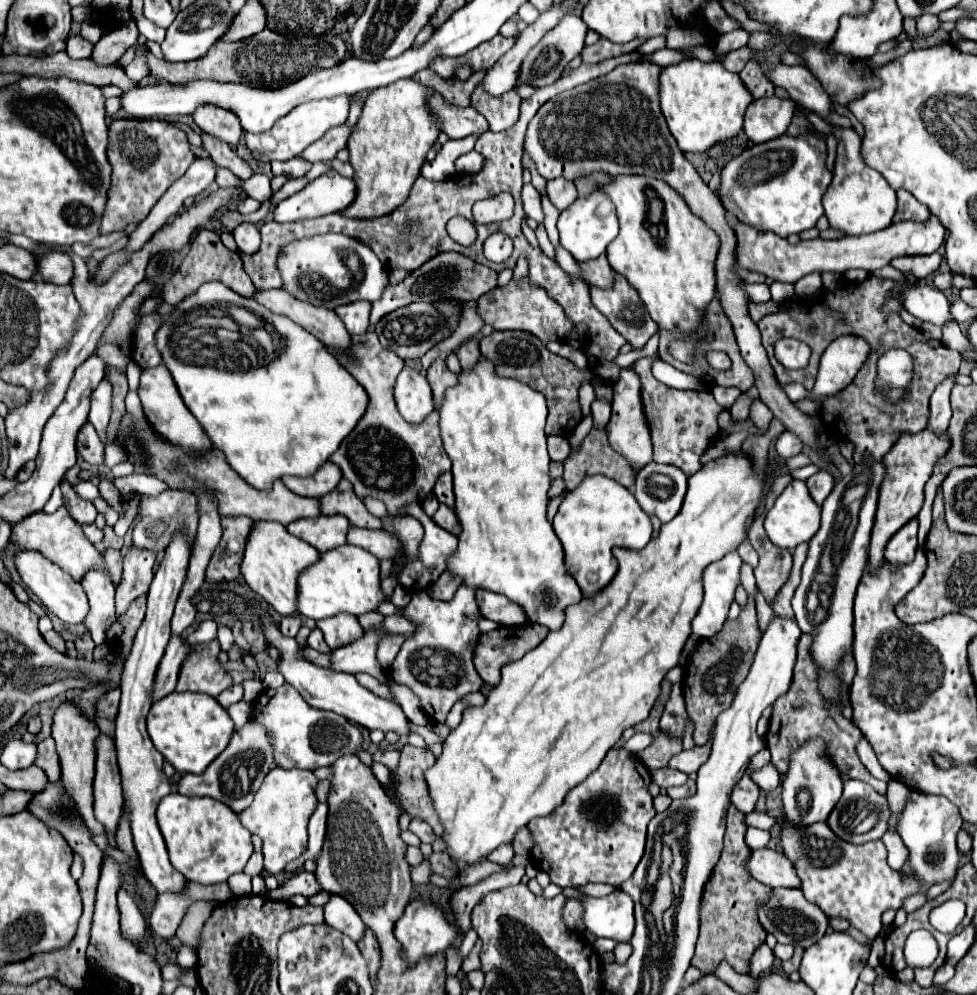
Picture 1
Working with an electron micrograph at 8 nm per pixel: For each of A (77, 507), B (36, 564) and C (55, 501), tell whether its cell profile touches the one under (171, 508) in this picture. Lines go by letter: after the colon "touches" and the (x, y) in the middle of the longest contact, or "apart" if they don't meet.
A: apart
B: apart
C: apart

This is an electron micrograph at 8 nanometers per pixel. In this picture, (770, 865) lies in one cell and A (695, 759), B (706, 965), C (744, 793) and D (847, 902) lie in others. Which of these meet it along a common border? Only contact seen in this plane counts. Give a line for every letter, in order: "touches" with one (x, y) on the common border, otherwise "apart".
A: apart
B: touches (751, 875)
C: apart
D: touches (792, 866)

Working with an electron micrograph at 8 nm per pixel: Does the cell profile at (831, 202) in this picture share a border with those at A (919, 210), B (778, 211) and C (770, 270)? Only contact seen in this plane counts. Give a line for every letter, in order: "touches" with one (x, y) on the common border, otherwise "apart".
A: touches (896, 206)
B: touches (824, 193)
C: touches (869, 233)

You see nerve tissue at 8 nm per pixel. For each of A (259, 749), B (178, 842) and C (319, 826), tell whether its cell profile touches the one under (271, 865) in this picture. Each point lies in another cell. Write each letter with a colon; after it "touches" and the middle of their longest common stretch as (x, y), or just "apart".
A: touches (258, 789)
B: touches (244, 825)
C: touches (307, 832)

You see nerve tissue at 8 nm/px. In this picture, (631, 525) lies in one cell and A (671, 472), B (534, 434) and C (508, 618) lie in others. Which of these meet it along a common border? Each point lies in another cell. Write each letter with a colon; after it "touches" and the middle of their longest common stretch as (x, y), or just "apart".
A: touches (639, 504)
B: touches (566, 561)
C: apart

